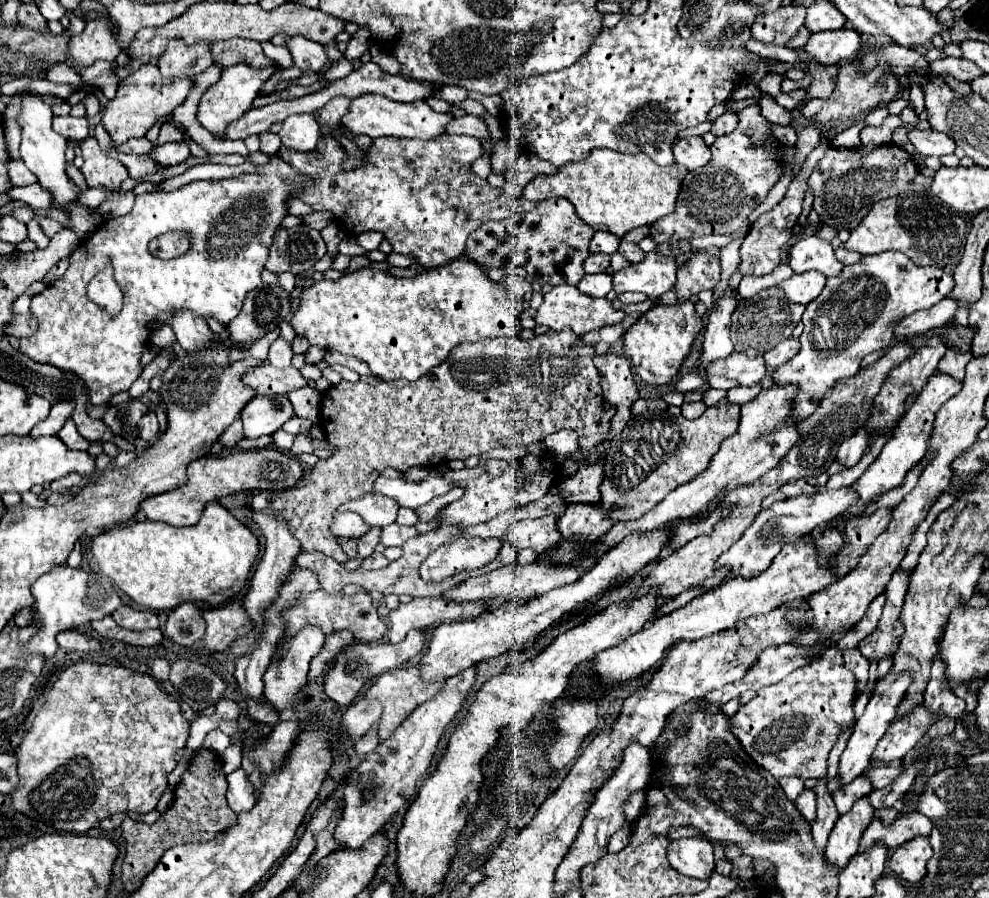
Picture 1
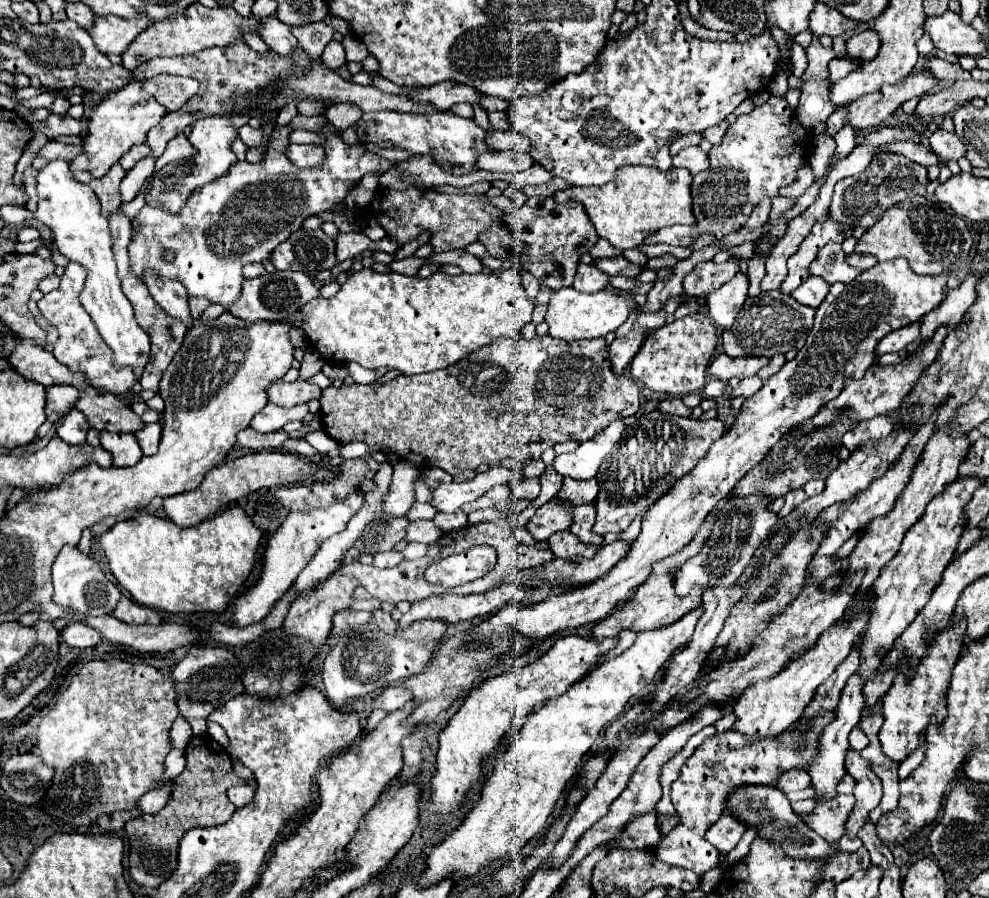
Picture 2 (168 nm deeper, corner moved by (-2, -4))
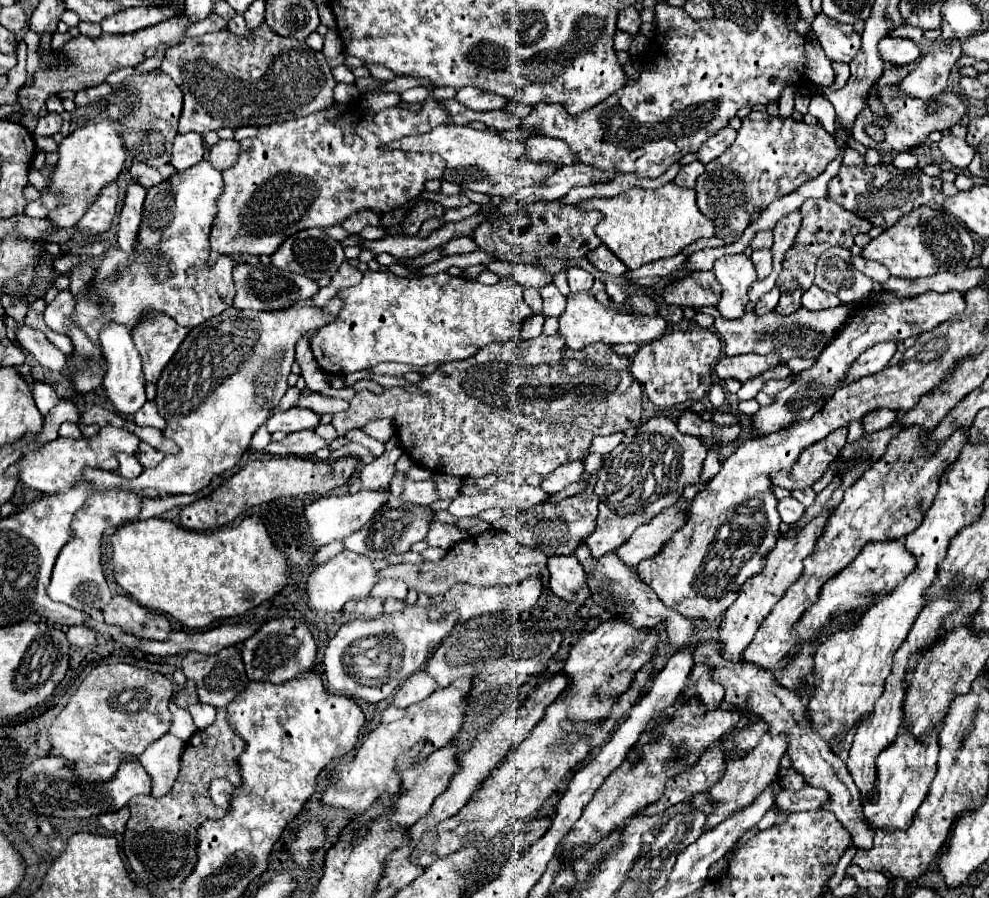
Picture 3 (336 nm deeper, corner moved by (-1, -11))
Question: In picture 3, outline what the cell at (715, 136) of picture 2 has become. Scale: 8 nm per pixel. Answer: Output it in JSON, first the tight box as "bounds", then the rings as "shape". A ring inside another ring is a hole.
{"bounds":[698,127,736,165],"shape":[[[724,127],[722,133],[716,133],[708,141],[704,141],[704,145],[698,149],[698,161],[706,165],[712,159],[720,157],[720,153],[724,153],[734,139],[736,139],[736,131],[732,127]]]}

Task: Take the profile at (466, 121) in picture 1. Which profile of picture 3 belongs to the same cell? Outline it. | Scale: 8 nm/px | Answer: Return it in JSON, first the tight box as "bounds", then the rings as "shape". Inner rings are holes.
{"bounds":[528,137,576,165],"shape":[[[530,137],[528,139],[528,159],[534,161],[554,161],[556,165],[572,165],[576,161],[576,153],[570,151],[570,147],[558,139],[550,137]]]}

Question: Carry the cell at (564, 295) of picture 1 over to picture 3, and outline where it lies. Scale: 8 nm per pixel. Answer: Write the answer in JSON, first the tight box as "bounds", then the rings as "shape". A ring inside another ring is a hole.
{"bounds":[558,291,668,349],"shape":[[[588,291],[584,293],[574,293],[568,297],[568,307],[560,315],[560,329],[558,333],[566,339],[566,345],[570,349],[584,349],[586,345],[592,343],[650,343],[654,339],[660,339],[668,329],[668,321],[660,315],[648,317],[648,315],[632,315],[632,313],[622,313],[612,307],[606,307],[596,301],[596,297]]]}

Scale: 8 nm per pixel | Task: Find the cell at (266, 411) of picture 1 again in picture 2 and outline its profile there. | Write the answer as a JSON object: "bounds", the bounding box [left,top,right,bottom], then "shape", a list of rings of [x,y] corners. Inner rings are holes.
{"bounds":[251,404,309,432],"shape":[[[267,404],[261,412],[255,414],[255,418],[251,420],[251,428],[255,432],[277,432],[281,430],[287,422],[293,420],[303,420],[309,414],[307,404],[301,406],[293,406],[293,408],[281,408],[277,404]]]}

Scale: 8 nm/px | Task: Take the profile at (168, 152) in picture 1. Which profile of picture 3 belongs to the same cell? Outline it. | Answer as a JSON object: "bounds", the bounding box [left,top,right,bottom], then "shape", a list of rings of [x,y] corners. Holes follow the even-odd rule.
{"bounds":[170,133,204,171],"shape":[[[184,133],[176,137],[170,163],[178,171],[200,163],[202,157],[204,157],[204,147],[202,147],[202,137],[198,133]]]}

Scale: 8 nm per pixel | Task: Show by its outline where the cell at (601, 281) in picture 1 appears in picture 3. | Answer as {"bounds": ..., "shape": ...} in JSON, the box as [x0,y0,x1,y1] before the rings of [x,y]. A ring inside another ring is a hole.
{"bounds":[568,267,594,293],"shape":[[[568,267],[568,285],[572,289],[572,293],[580,293],[580,291],[590,291],[592,289],[592,283],[594,283],[594,277],[580,269],[580,267]]]}

